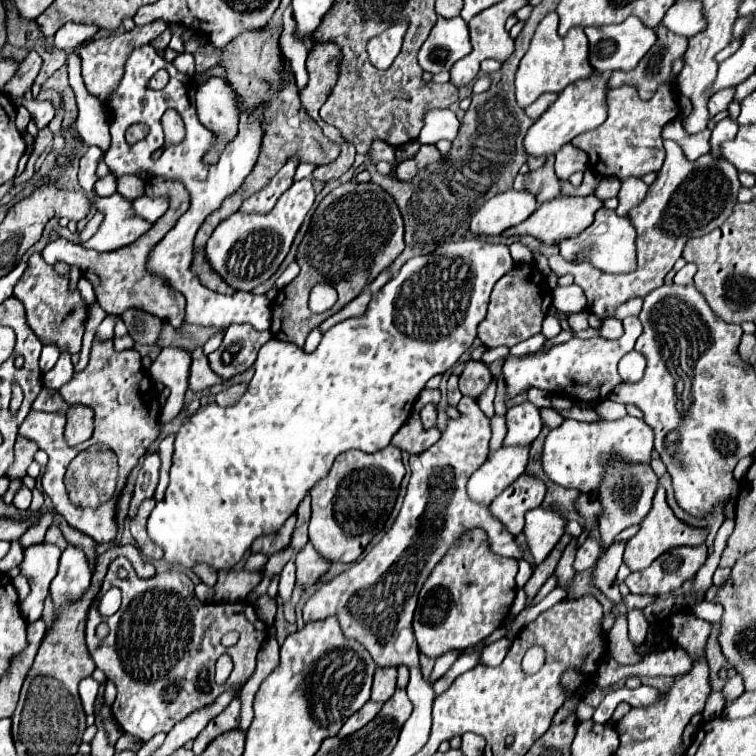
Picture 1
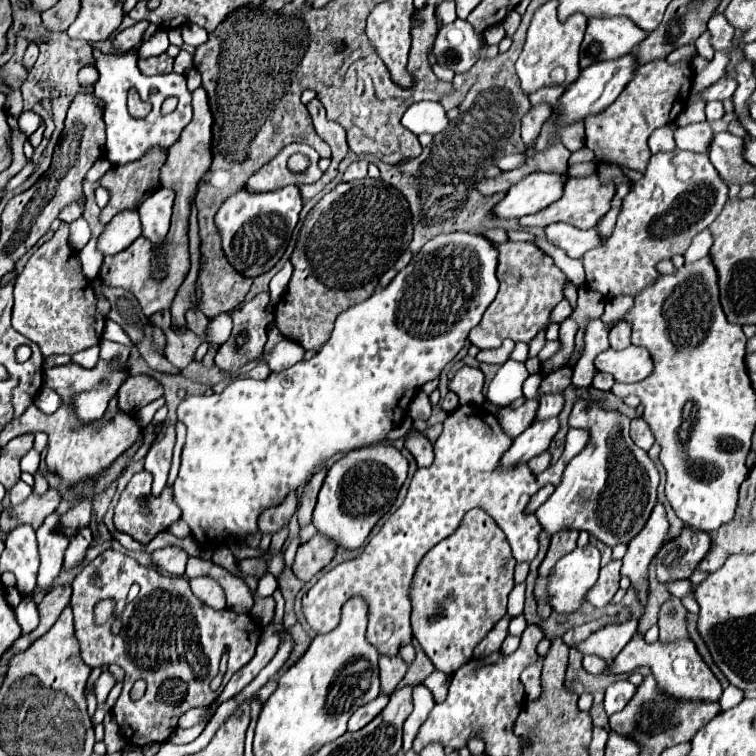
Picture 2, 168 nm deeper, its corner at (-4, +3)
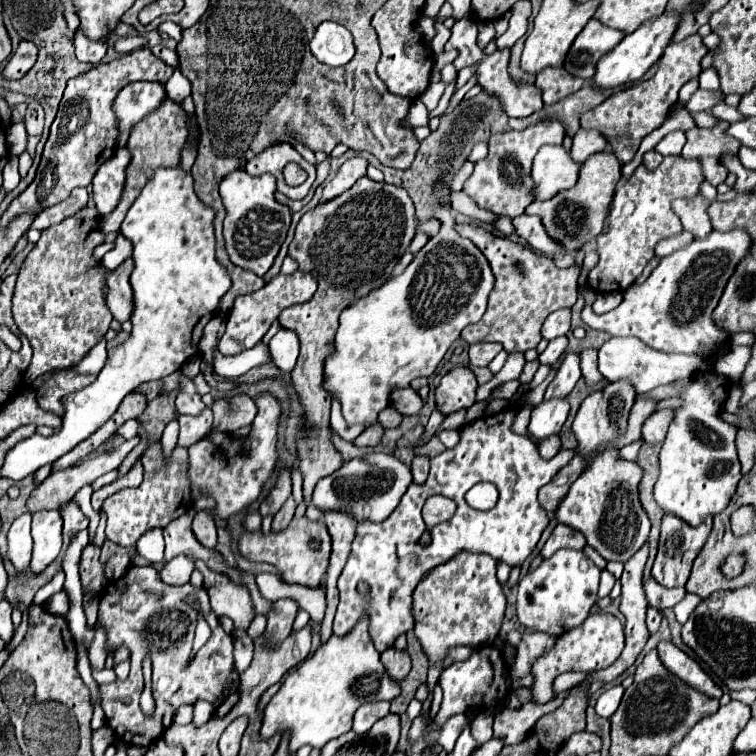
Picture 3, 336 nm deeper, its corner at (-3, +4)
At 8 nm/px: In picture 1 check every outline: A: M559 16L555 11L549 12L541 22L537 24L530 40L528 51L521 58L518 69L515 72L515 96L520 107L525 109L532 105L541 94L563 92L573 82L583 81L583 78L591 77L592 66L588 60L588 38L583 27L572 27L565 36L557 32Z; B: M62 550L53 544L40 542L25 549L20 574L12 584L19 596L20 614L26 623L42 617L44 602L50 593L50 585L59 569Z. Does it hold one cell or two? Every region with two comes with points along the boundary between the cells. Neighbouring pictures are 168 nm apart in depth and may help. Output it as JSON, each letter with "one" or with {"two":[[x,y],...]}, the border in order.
{"A":"one","B":{"two":[[20,573],[27,580],[29,587],[29,591],[21,603]]}}

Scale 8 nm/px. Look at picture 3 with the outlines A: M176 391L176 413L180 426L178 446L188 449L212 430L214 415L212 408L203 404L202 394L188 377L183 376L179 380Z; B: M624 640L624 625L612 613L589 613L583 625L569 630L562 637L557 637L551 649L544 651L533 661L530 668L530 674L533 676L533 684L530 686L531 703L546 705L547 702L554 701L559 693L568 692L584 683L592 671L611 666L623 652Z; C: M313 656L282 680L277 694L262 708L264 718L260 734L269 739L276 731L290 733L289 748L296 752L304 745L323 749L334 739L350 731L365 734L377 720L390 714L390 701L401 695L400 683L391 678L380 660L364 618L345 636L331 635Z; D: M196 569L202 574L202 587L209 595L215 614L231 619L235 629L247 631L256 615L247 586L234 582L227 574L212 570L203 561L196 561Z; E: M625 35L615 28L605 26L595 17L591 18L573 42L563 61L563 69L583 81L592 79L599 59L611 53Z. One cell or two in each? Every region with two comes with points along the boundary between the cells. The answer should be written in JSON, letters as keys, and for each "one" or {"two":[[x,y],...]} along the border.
{"A":{"two":[[205,406],[196,415],[178,415]]},"B":{"two":[[591,672],[585,670],[564,671],[552,682],[552,687],[558,693]]},"C":{"two":[[389,701],[380,700],[361,705],[353,714],[352,730]]},"D":"one","E":"one"}

